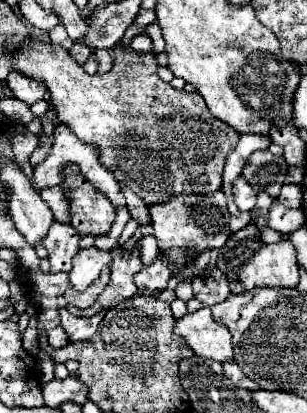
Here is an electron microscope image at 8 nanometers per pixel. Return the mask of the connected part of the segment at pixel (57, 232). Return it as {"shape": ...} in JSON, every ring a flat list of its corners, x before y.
{"shape":[[54,221,48,229,42,245,48,251,52,271,68,273,72,269,72,257,80,249,80,233,76,233,72,223]]}

